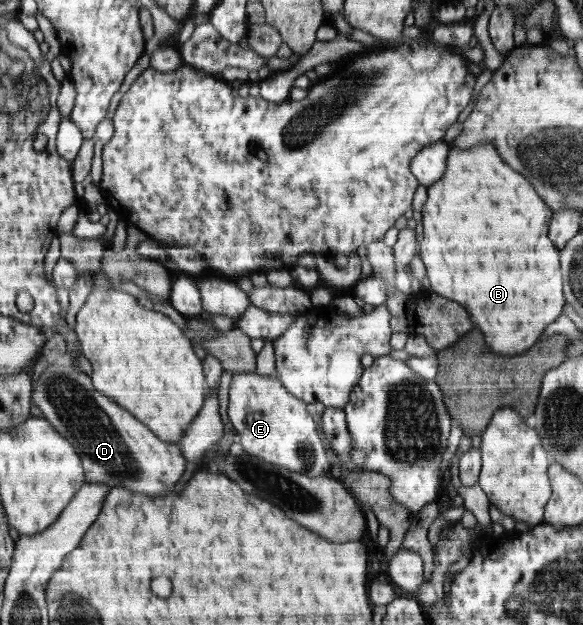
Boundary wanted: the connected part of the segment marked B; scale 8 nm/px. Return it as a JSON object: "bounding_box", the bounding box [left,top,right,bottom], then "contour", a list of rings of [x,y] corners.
{"bounding_box":[418,141,564,354],"contour":[[[490,141],[481,142],[477,147],[466,150],[451,145],[447,156],[445,173],[440,180],[427,187],[427,200],[422,207],[421,214],[423,216],[424,238],[420,242],[420,252],[418,255],[424,263],[425,274],[428,276],[428,280],[430,280],[431,290],[438,296],[446,296],[447,299],[462,304],[464,308],[470,308],[470,316],[474,316],[474,322],[484,332],[484,336],[486,338],[494,338],[494,340],[486,340],[487,347],[492,348],[494,352],[500,352],[500,354],[522,354],[526,351],[526,348],[532,348],[532,344],[536,344],[536,340],[544,332],[544,328],[548,324],[552,324],[563,313],[562,308],[564,308],[562,278],[560,278],[562,276],[560,274],[560,256],[558,256],[558,250],[554,248],[554,244],[548,238],[548,224],[552,220],[552,210],[536,194],[532,184],[522,174],[512,170],[498,156],[497,149],[494,148],[494,144],[490,144]]]}

